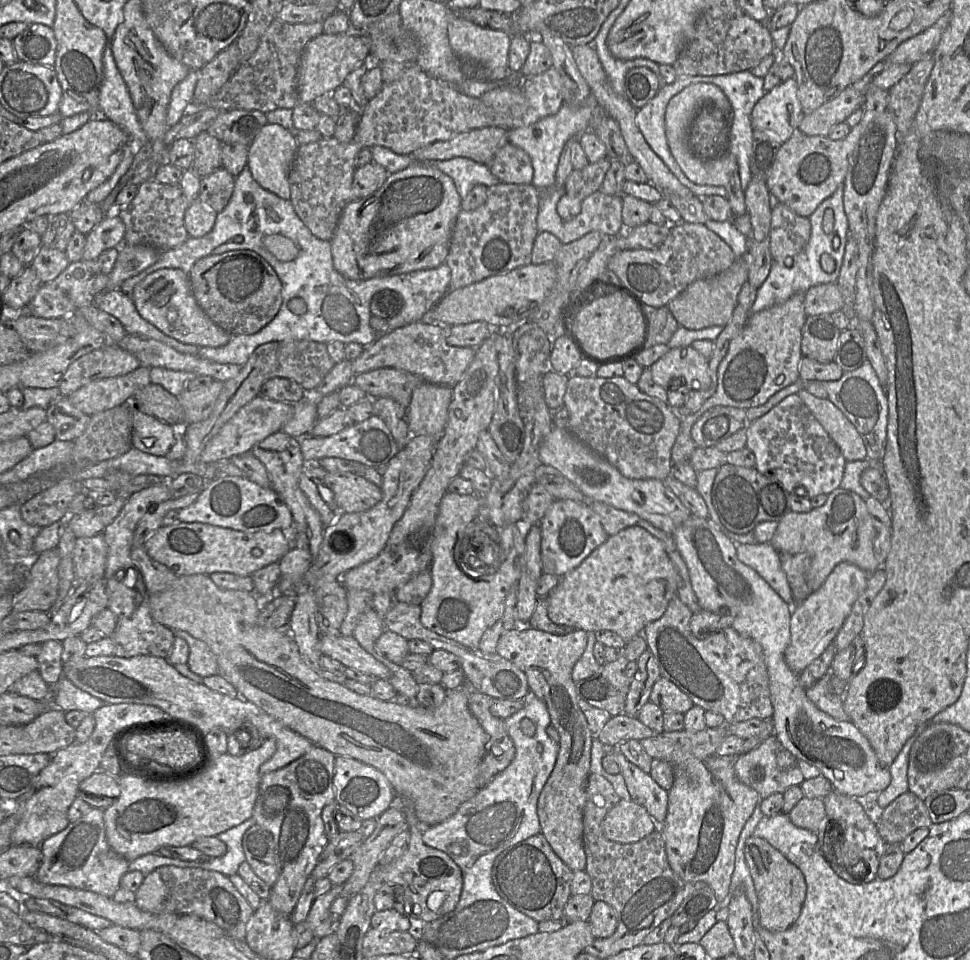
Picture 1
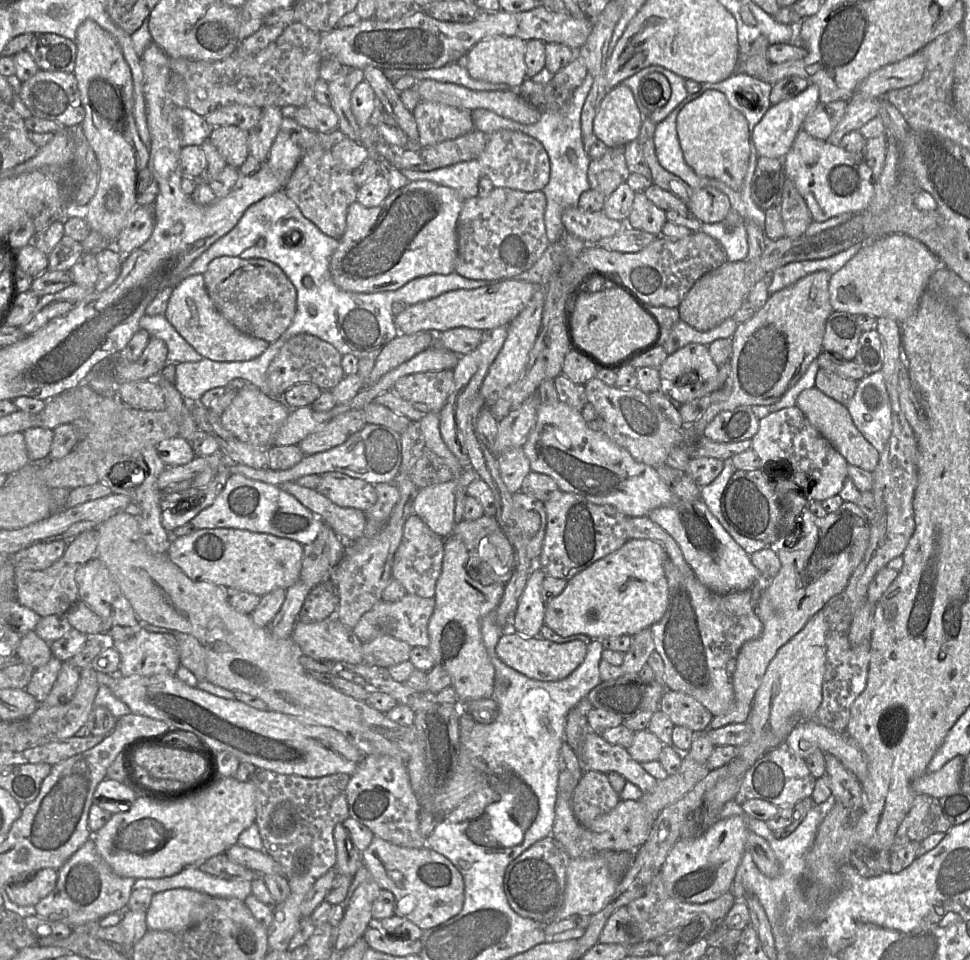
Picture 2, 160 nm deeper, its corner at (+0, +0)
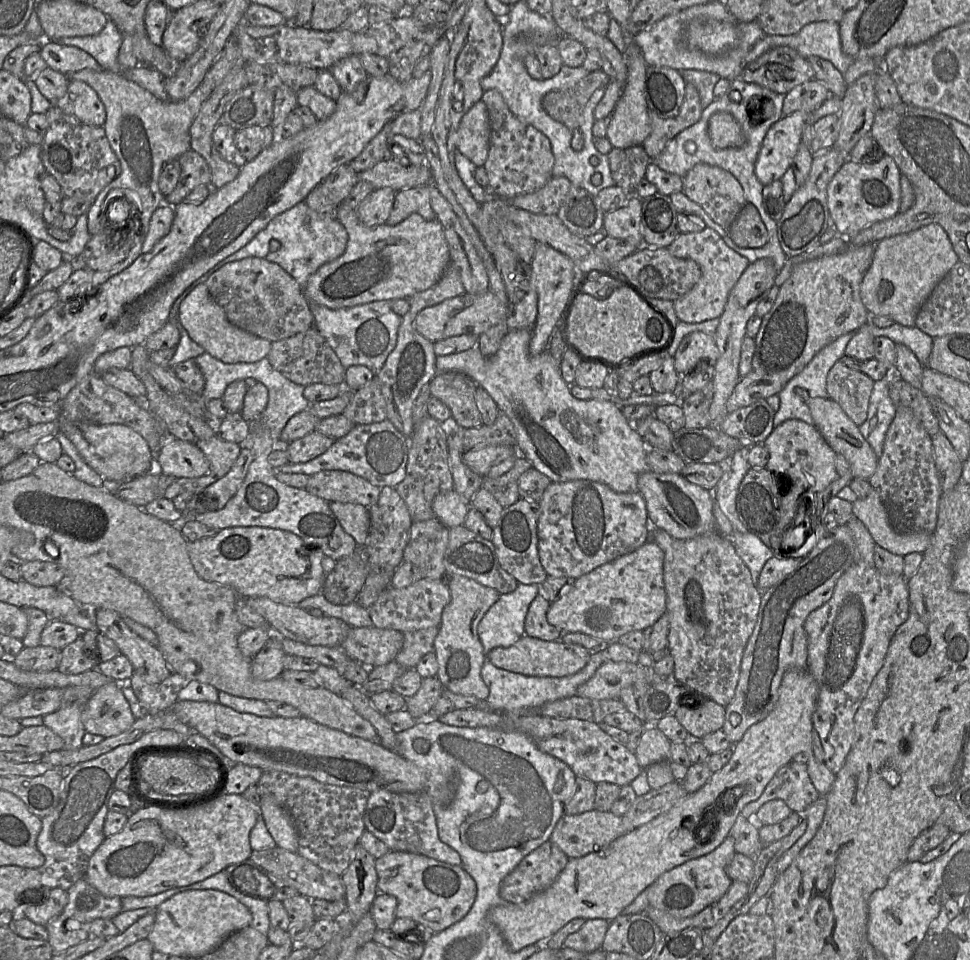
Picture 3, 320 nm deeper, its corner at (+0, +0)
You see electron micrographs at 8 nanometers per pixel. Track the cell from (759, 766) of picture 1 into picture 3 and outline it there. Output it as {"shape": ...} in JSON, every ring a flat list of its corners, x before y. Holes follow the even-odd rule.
{"shape":[[791,761,780,768,766,786,762,795,748,803,741,814,748,820,754,820,760,807,770,800,783,800,788,807,803,814,819,797,805,763]]}

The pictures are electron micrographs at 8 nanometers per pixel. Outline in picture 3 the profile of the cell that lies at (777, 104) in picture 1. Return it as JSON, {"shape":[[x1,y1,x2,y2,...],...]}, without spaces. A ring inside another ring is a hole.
{"shape":[[796,111,768,129,755,163,755,175,763,186,781,180,790,168,810,114]]}

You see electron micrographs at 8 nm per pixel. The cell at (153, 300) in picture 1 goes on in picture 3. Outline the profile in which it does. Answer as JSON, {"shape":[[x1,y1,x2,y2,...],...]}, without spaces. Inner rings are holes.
{"shape":[[206,283,198,284,181,302,177,317,189,337,205,352,224,363,254,363,268,356,271,342,234,326,210,295]]}

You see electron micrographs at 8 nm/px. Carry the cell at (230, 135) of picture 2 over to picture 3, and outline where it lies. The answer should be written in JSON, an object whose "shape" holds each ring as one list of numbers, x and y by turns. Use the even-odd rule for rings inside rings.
{"shape":[[257,125,236,131,234,142,246,161,250,162,276,139,270,125]]}

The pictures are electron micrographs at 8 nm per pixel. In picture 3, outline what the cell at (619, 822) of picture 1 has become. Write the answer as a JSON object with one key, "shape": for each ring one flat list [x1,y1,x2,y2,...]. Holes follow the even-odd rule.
{"shape":[[591,810,577,815,564,814,550,841,571,859,600,850,623,834,622,817,610,811]]}

